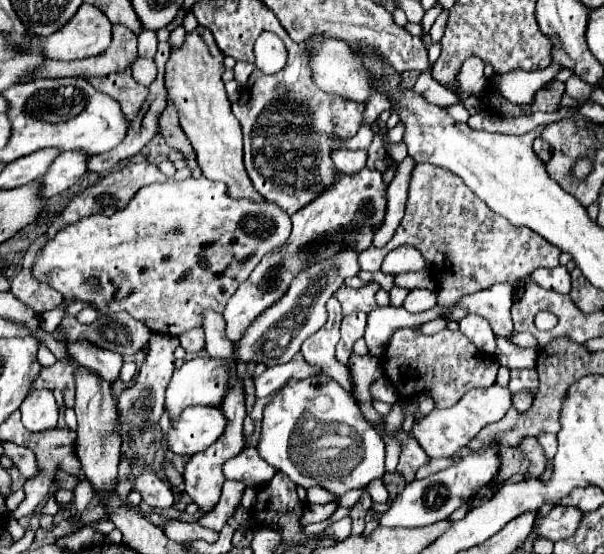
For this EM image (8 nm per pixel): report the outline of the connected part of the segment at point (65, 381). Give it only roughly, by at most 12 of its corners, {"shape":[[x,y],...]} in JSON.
{"shape":[[67,353],[41,367],[31,391],[59,389],[65,405],[75,405],[79,363]]}

